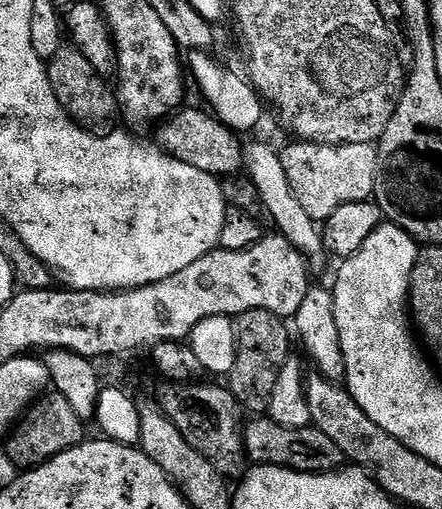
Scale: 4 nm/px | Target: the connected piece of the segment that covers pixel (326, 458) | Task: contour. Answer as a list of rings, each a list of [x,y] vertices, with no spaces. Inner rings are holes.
[[[255,416],[246,423],[243,440],[247,444],[248,459],[260,466],[280,466],[282,470],[299,470],[303,474],[329,474],[345,462],[341,448],[312,425],[285,428],[270,416]]]

